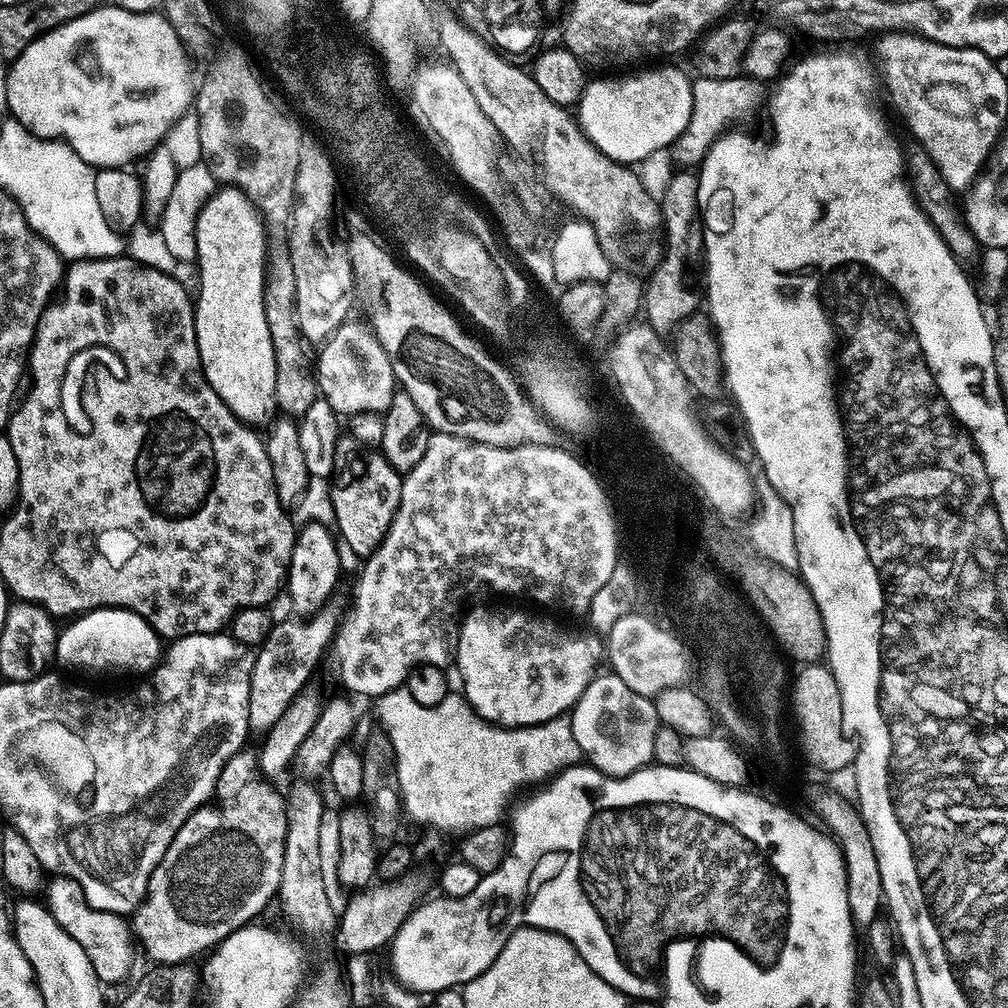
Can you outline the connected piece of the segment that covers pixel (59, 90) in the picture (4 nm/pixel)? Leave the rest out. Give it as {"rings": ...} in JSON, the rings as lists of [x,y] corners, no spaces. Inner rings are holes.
{"rings":[[[101,6],[86,14],[82,18],[74,18],[46,34],[42,34],[17,60],[11,61],[8,68],[8,81],[6,82],[6,98],[8,99],[8,111],[11,119],[18,121],[26,130],[30,130],[38,138],[43,140],[63,140],[71,146],[74,154],[82,158],[82,162],[91,164],[96,170],[120,170],[128,166],[136,155],[141,158],[147,157],[153,148],[161,143],[173,129],[177,121],[185,115],[185,110],[193,103],[194,84],[192,86],[192,72],[188,69],[190,57],[184,52],[183,44],[179,41],[174,28],[164,14],[153,14],[151,12],[132,13],[115,6]]]}

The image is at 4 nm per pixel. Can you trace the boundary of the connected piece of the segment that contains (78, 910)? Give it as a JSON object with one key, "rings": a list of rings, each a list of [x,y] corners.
{"rings":[[[56,874],[51,877],[52,881],[43,889],[43,903],[54,914],[54,922],[86,950],[86,958],[90,958],[90,966],[94,966],[94,974],[100,979],[101,985],[116,984],[128,976],[132,968],[132,944],[134,948],[134,937],[129,923],[119,912],[107,912],[98,910],[86,902],[86,894],[78,882],[74,882],[68,876]]]}

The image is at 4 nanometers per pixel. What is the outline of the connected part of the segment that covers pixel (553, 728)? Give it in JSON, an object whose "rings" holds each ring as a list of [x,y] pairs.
{"rings":[[[407,686],[375,697],[374,704],[376,720],[388,735],[386,744],[393,752],[403,815],[409,821],[412,819],[416,824],[425,824],[428,827],[425,829],[440,834],[467,834],[476,828],[499,825],[511,792],[518,791],[523,784],[539,785],[556,773],[579,765],[582,760],[578,742],[574,742],[571,719],[567,715],[548,718],[546,722],[529,728],[502,728],[481,719],[463,695],[449,694],[435,708],[427,708],[414,702],[414,694],[410,694]]]}

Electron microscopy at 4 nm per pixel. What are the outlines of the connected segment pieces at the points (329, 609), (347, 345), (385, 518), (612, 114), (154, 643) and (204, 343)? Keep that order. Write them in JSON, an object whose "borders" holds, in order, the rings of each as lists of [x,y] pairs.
{"borders":[[[[333,598],[324,603],[317,612],[303,618],[291,618],[273,623],[270,634],[264,639],[264,643],[259,645],[252,662],[252,673],[250,674],[250,706],[248,707],[248,726],[255,733],[267,733],[269,728],[282,718],[282,714],[290,706],[290,702],[299,696],[309,687],[308,679],[312,676],[312,671],[320,664],[320,659],[325,659],[330,645],[336,639],[336,630],[340,626],[342,619],[342,604],[339,599]]],[[[349,318],[340,324],[338,330],[334,330],[334,334],[319,345],[320,357],[315,357],[314,360],[314,379],[319,395],[328,400],[332,409],[344,418],[362,414],[363,411],[383,414],[398,391],[396,375],[390,366],[390,358],[386,350],[382,350],[382,342],[378,342],[369,325],[363,319],[360,320]]],[[[344,438],[338,444],[336,469],[330,485],[334,528],[343,547],[348,547],[359,558],[371,556],[390,530],[390,522],[398,510],[402,494],[401,473],[396,472],[380,450],[358,446],[355,440]]],[[[648,68],[633,76],[589,79],[574,112],[584,137],[620,164],[636,166],[656,150],[671,149],[692,117],[692,80],[680,68]]],[[[95,608],[71,621],[68,629],[56,638],[55,663],[68,668],[89,668],[92,672],[145,672],[151,674],[162,660],[162,637],[138,614],[125,608]]],[[[224,186],[214,191],[212,196],[200,208],[196,226],[197,252],[194,264],[195,267],[200,267],[200,289],[194,292],[194,307],[196,310],[196,337],[198,338],[200,360],[204,364],[206,382],[210,382],[210,386],[219,394],[222,402],[228,404],[228,409],[249,426],[259,425],[259,420],[266,419],[265,421],[267,421],[269,419],[268,412],[275,413],[277,411],[275,398],[275,352],[274,346],[271,345],[268,336],[266,305],[261,300],[262,285],[265,283],[265,268],[267,266],[268,233],[263,228],[264,225],[264,217],[261,215],[259,209],[253,207],[252,200],[246,193],[241,192],[240,189],[233,186]]]]}

